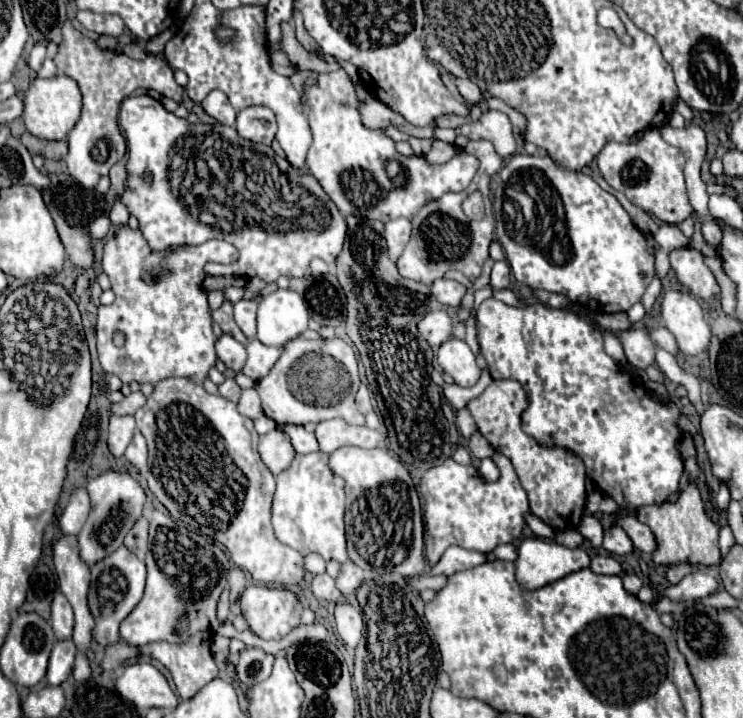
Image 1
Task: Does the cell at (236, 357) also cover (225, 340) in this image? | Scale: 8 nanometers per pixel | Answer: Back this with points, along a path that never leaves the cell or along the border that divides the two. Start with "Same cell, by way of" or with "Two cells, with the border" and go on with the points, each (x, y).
Same cell, by way of (233, 349)

